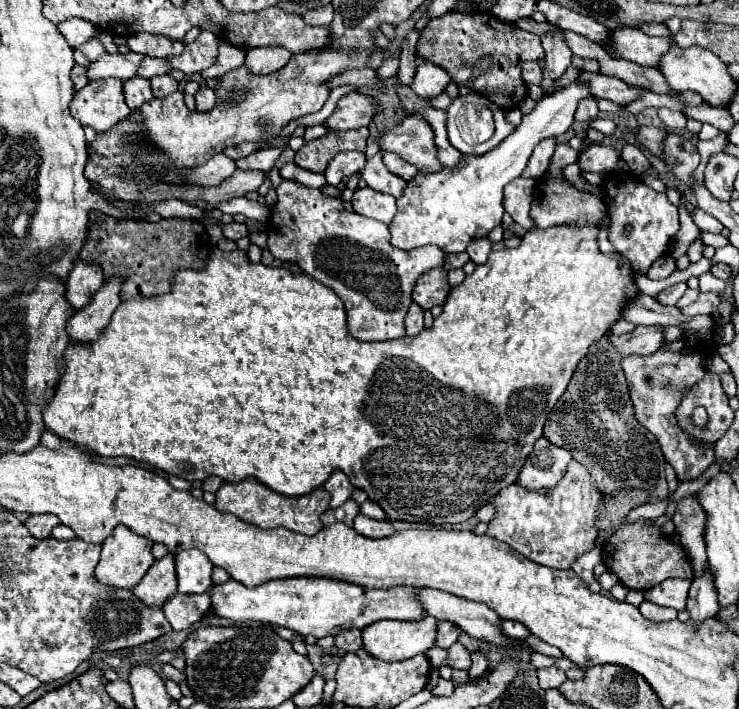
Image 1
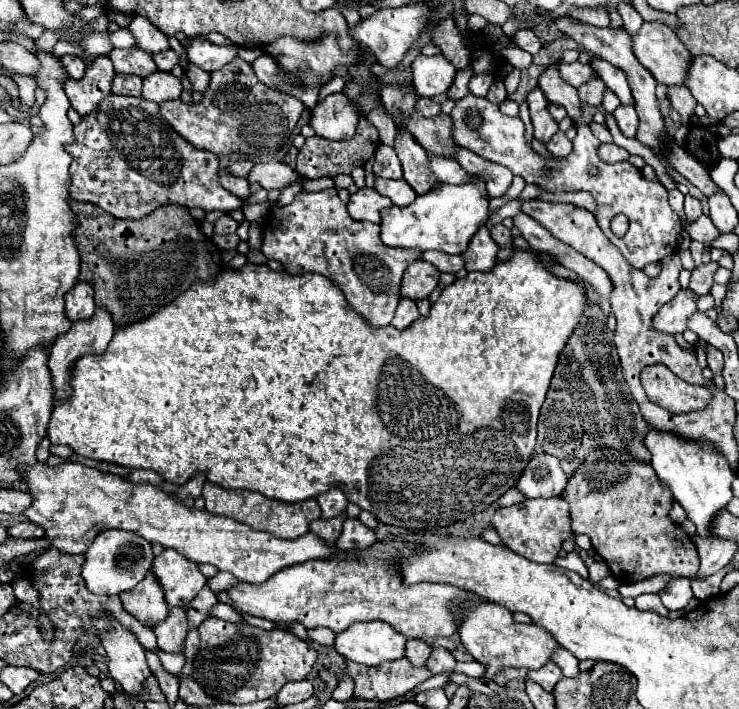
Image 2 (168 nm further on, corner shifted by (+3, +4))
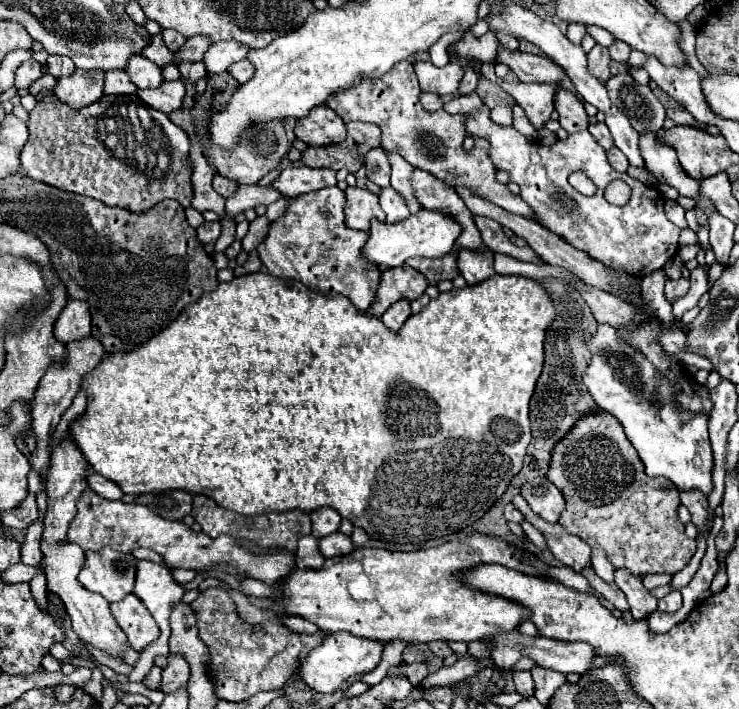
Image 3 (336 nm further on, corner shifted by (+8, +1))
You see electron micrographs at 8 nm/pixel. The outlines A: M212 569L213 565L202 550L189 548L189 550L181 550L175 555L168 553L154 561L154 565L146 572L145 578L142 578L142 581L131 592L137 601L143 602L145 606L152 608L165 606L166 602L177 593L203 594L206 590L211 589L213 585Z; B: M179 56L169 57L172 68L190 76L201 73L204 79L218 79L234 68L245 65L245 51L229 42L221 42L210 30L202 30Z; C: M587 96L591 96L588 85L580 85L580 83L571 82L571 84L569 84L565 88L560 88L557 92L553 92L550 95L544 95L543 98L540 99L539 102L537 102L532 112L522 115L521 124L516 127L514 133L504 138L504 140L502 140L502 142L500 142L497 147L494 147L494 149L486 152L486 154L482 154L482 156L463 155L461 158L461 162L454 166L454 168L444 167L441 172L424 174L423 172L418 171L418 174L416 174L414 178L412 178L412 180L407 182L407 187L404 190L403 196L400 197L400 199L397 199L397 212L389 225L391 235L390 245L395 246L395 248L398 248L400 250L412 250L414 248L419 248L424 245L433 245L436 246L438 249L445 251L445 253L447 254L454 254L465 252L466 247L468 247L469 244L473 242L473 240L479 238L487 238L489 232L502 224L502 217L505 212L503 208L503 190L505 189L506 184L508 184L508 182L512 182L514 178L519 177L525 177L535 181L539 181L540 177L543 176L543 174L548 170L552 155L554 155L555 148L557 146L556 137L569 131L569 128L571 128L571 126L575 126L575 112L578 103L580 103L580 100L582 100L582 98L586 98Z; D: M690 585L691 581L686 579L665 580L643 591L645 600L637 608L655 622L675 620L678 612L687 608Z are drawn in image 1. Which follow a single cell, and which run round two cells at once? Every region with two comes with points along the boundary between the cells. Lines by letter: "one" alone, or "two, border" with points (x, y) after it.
A: two, border (174, 555), (175, 574), (177, 592)
B: two, border (221, 42), (218, 45), (216, 61), (200, 72)
C: two, border (555, 137), (544, 137), (533, 148), (527, 164), (520, 174), (521, 176)
D: two, border (645, 600), (647, 599), (659, 605), (670, 607), (677, 612)

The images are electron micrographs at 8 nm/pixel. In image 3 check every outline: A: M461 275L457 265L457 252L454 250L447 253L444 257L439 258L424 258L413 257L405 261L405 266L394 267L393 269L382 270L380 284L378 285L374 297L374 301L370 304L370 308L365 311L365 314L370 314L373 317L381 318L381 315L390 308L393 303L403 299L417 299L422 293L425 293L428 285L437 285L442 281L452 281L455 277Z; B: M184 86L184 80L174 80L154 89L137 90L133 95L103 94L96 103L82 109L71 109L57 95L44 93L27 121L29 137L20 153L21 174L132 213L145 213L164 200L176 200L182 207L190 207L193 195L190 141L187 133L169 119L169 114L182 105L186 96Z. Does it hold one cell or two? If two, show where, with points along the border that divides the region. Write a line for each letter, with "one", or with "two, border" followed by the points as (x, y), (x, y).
A: two, border (405, 266), (414, 268), (428, 284)
B: two, border (137, 93), (144, 102), (168, 115)

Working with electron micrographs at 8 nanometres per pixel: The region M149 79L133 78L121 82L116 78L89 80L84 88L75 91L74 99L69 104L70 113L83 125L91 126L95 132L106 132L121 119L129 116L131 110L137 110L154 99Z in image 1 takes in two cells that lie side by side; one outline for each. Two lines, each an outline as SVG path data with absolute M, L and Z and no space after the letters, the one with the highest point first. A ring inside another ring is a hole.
M143 77L125 80L122 90L126 105L129 106L130 111L141 108L146 102L151 102L155 98L152 94L149 79Z
M116 78L89 80L84 88L75 91L70 113L97 133L110 130L130 114L122 86L123 82Z

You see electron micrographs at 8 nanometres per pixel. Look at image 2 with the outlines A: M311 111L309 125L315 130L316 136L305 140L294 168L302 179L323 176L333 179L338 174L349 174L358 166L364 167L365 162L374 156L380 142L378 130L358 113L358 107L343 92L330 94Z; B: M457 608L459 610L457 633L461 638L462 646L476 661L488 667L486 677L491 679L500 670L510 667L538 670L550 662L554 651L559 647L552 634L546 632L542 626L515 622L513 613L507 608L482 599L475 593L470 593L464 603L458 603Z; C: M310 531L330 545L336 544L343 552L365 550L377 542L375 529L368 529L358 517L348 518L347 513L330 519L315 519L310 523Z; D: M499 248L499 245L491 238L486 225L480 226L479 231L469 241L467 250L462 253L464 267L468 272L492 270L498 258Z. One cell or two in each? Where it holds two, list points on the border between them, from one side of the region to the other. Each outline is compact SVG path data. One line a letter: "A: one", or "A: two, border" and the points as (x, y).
A: two, border (361, 116), (356, 124), (354, 133), (350, 137), (336, 140), (316, 135)
B: one
C: two, border (347, 516), (342, 523), (342, 529), (335, 543)
D: one

